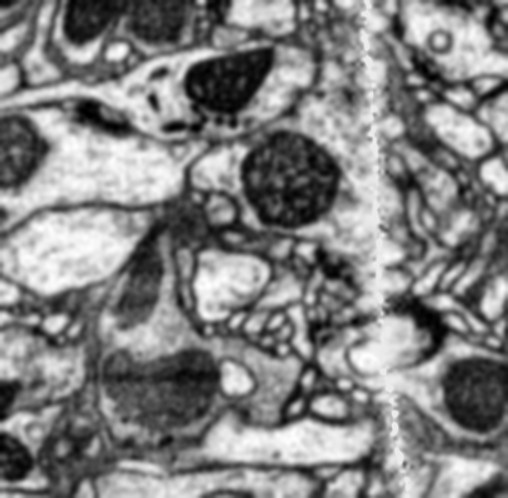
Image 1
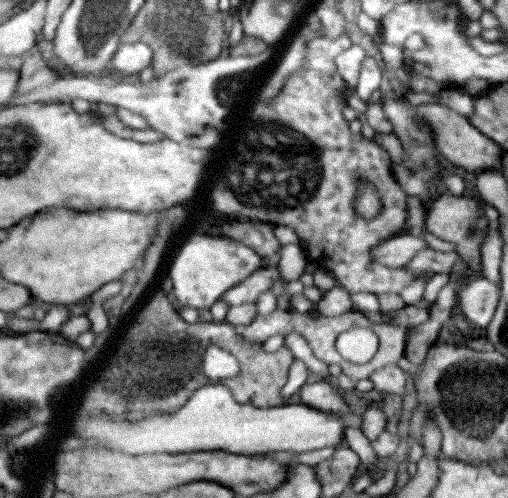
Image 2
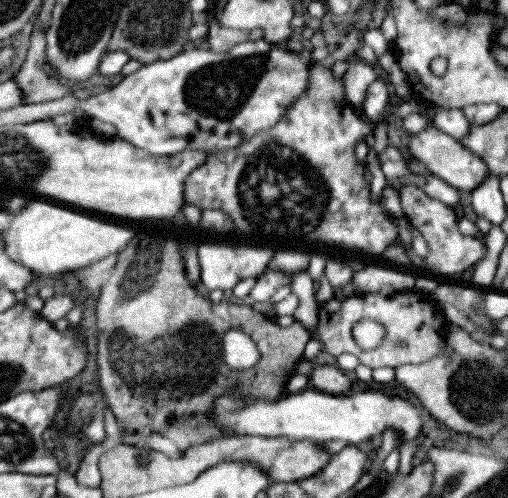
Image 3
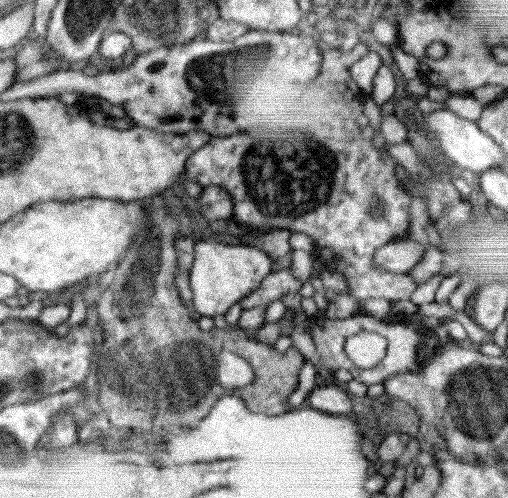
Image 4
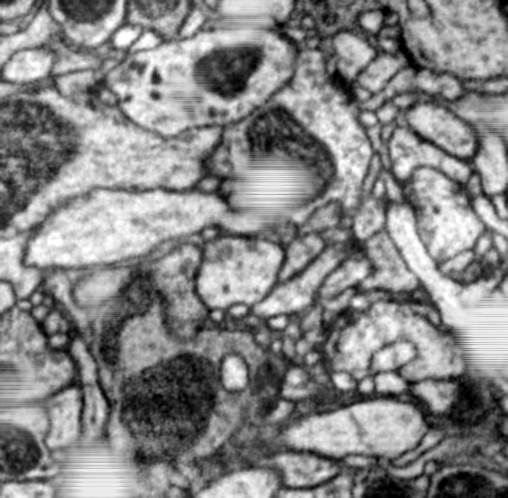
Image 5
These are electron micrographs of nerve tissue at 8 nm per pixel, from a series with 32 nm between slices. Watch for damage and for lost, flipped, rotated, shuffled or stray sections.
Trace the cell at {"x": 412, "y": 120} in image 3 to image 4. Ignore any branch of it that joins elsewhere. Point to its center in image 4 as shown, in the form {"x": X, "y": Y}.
{"x": 428, "y": 106}

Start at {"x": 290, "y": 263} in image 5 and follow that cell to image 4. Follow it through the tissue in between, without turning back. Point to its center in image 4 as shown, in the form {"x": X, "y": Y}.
{"x": 279, "y": 283}

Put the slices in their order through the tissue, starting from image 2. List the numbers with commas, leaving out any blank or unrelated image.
2, 4, 1, 3, 5

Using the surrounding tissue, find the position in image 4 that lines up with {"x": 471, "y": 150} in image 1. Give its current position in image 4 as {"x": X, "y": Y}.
{"x": 472, "y": 158}

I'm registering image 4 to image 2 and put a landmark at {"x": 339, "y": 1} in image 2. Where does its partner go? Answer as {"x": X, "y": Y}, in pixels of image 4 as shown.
{"x": 358, "y": 12}

